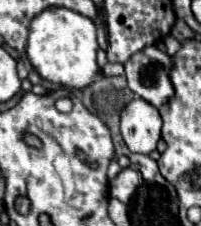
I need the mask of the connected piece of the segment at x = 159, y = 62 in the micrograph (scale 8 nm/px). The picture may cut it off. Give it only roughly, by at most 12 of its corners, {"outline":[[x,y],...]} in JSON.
{"outline":[[147,45],[125,63],[129,89],[163,107],[173,57]]}

